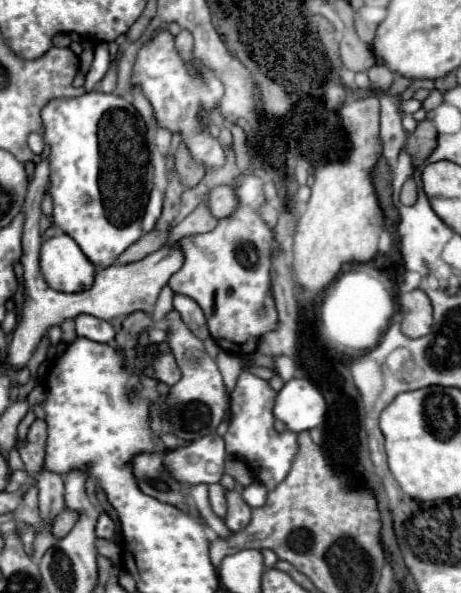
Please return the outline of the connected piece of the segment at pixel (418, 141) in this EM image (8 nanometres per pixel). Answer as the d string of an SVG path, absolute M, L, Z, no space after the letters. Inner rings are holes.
M432 121L418 123L416 131L408 135L406 145L404 145L404 151L412 157L412 165L416 169L420 169L422 163L432 153L432 149L436 149L436 137L438 137L438 131L432 125Z

